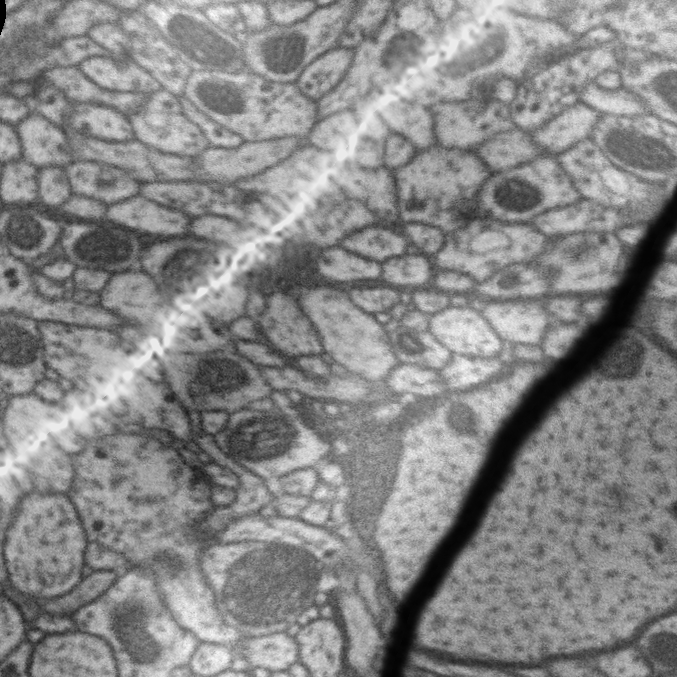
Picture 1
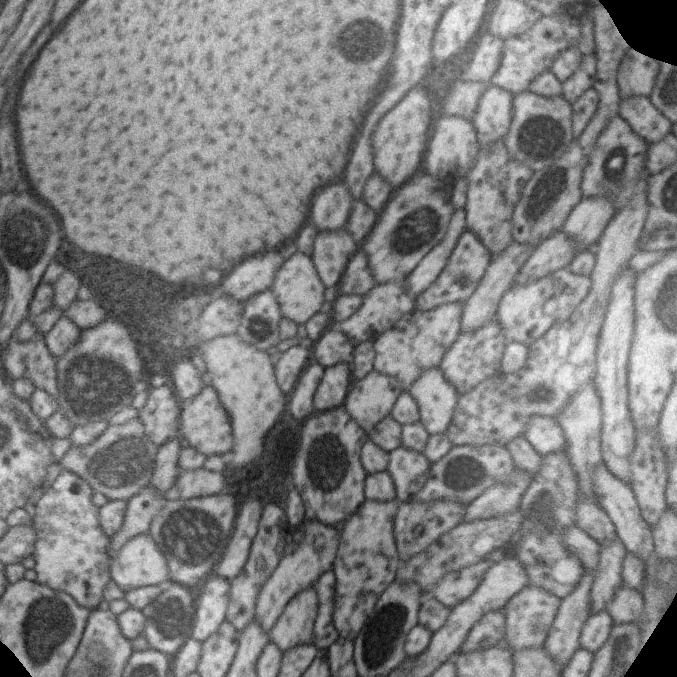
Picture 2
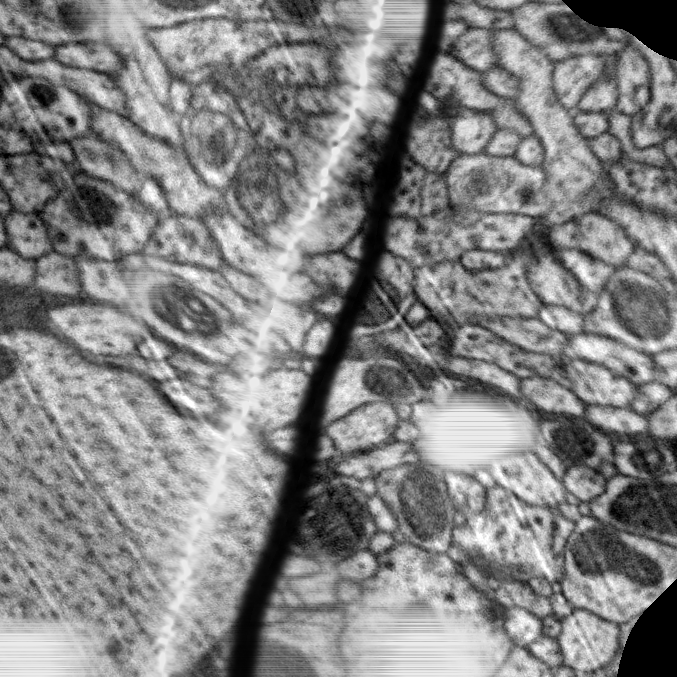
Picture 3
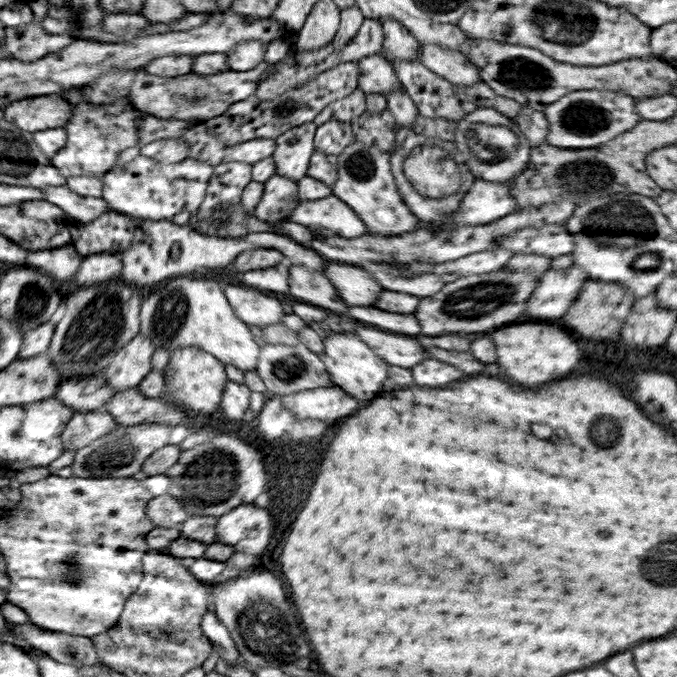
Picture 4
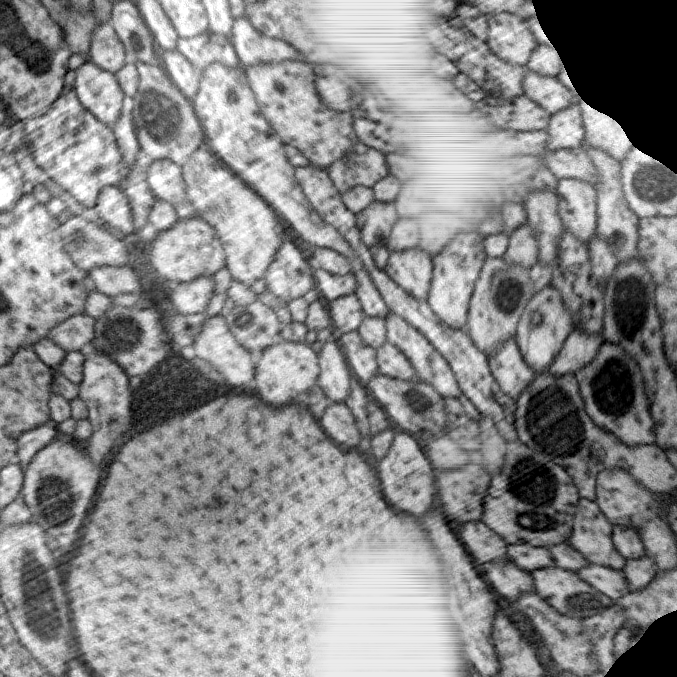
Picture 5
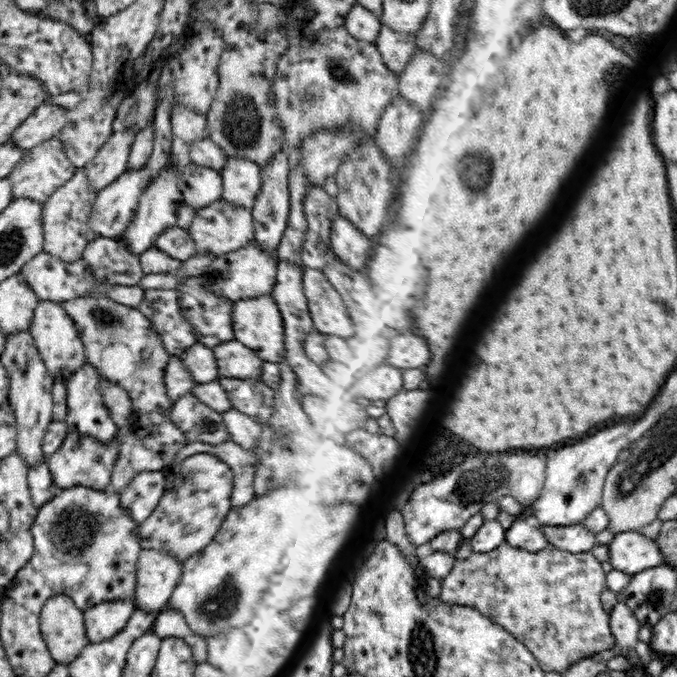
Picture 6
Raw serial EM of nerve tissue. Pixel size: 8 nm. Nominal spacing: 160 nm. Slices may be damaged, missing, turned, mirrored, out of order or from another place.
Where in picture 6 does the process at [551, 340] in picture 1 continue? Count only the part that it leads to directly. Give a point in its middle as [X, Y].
[411, 352]

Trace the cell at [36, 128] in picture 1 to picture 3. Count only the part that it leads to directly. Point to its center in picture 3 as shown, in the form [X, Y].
[666, 369]

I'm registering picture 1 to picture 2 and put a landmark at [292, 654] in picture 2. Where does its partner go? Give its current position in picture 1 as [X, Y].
[143, 118]

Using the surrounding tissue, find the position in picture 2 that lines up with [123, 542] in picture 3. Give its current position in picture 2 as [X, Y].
[173, 128]

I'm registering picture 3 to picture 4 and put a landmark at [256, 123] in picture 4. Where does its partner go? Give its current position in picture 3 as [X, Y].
[406, 204]

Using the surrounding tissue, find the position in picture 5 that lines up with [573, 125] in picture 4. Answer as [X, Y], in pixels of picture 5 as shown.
[603, 383]

